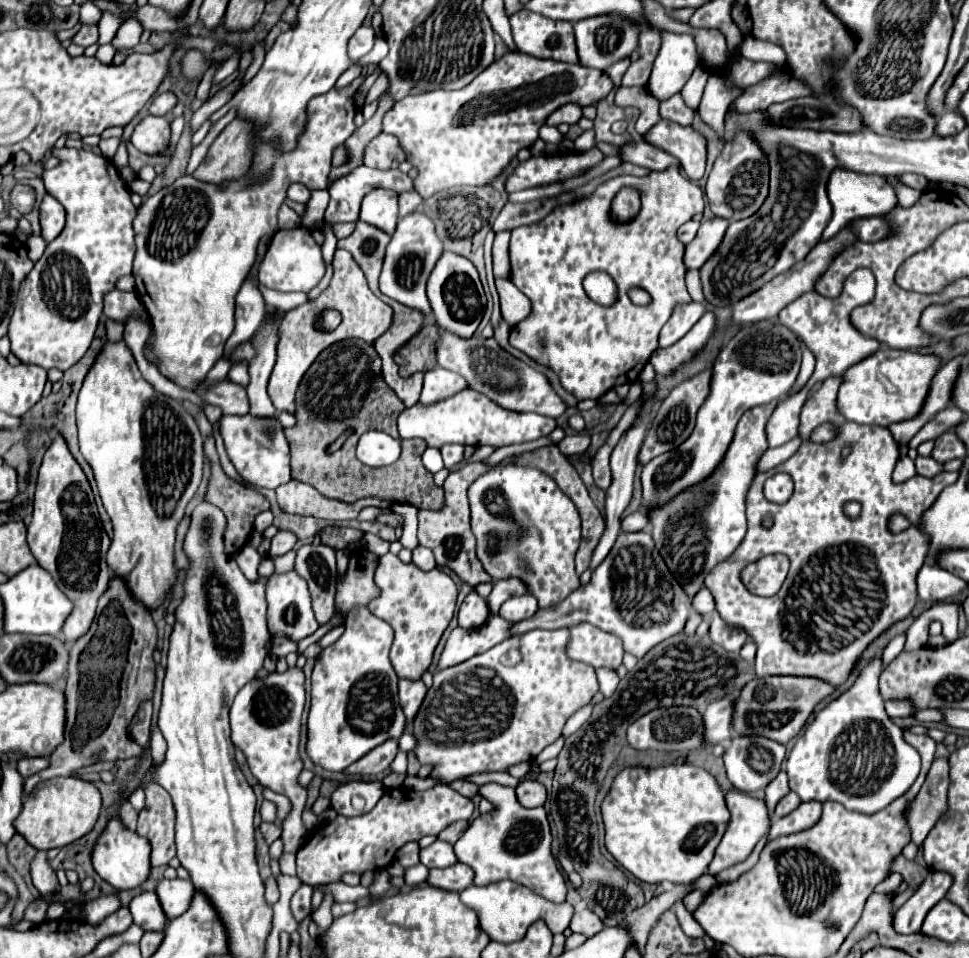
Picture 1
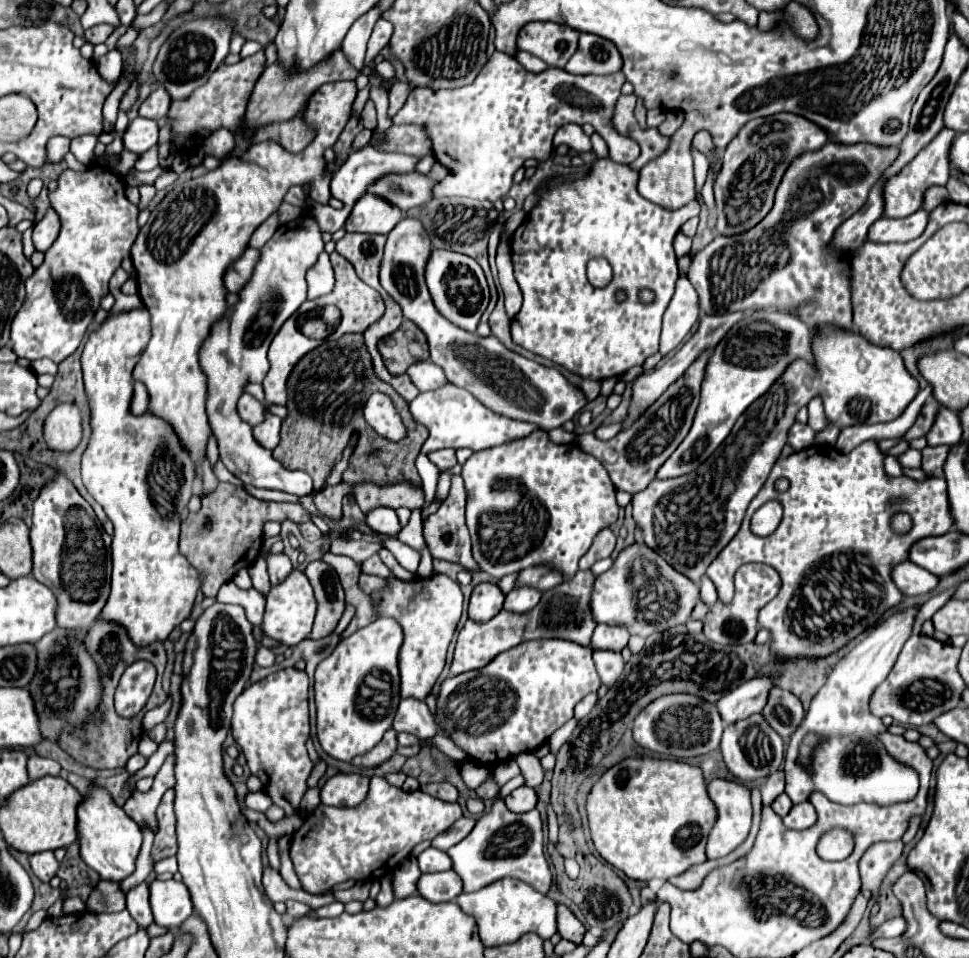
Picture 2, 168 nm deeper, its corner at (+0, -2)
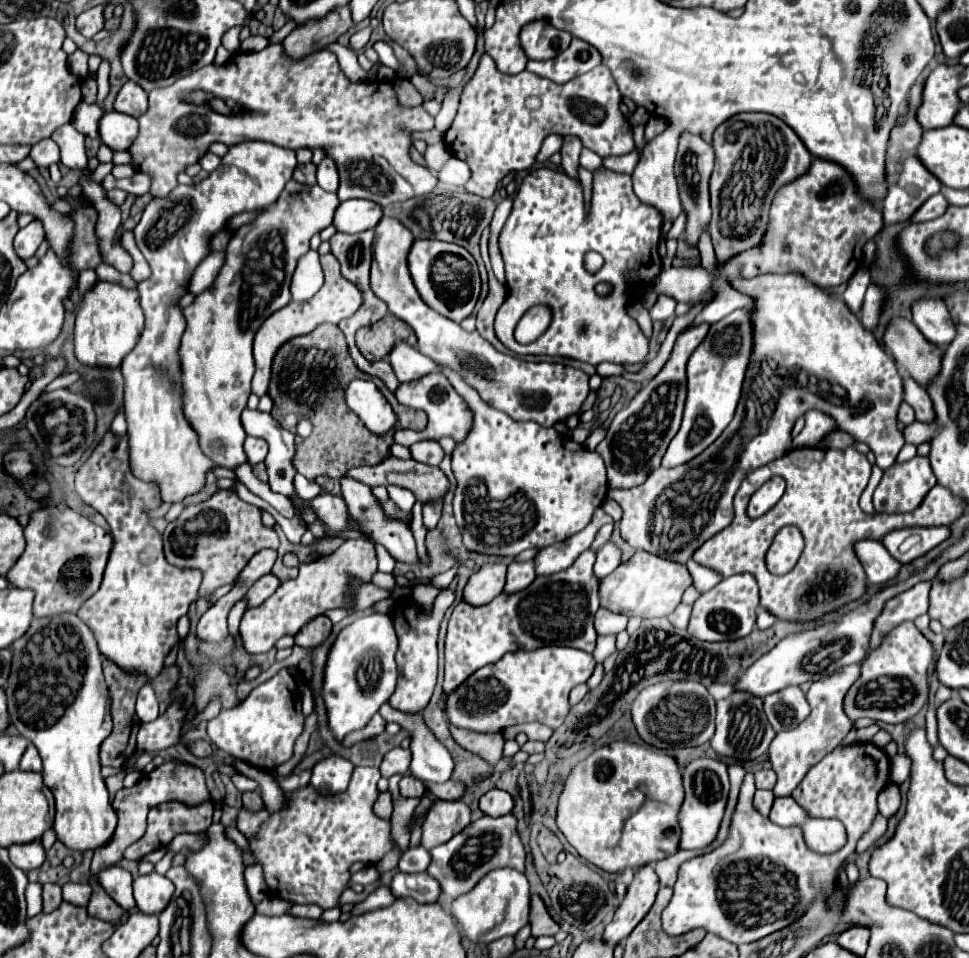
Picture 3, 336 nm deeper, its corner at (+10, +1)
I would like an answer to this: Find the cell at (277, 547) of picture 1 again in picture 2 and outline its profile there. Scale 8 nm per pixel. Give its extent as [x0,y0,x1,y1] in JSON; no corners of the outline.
[267,554,293,586]

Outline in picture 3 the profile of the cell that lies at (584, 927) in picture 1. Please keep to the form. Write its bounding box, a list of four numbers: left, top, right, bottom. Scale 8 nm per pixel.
[531,895,561,937]

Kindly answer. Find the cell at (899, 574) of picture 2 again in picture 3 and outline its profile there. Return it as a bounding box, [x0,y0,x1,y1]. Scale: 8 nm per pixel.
[855,539,901,585]

